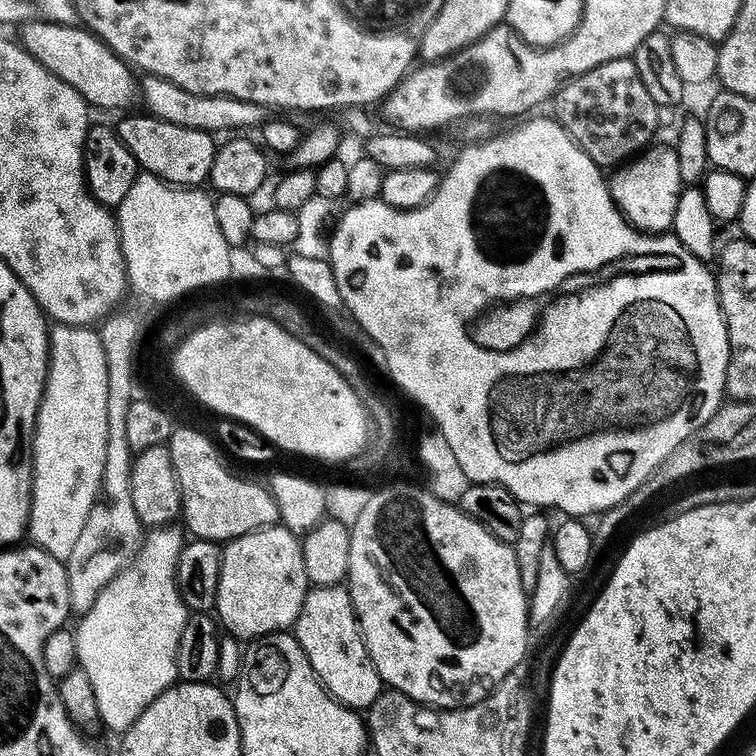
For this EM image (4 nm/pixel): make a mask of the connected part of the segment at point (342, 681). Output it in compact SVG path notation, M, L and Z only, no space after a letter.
M344 584L309 587L300 617L294 625L294 635L314 674L337 702L348 708L367 710L379 698L382 681L368 656L364 635L360 632L352 599Z

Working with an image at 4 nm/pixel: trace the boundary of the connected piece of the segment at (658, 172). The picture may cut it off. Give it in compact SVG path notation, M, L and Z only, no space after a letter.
M651 145L619 165L608 178L608 189L624 219L640 231L662 234L672 226L675 207L684 187L675 147Z

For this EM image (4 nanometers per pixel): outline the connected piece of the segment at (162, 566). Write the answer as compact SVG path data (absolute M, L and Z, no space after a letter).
M165 526L151 529L141 539L134 559L102 589L94 606L90 606L85 616L79 617L80 625L74 628L77 665L84 671L86 678L90 678L90 686L94 686L94 698L98 698L100 724L116 732L115 734L123 734L127 728L134 726L142 710L146 710L146 706L150 706L150 702L154 702L158 694L171 688L178 680L178 638L182 638L182 630L190 613L182 602L176 585L178 558L186 543L185 533L177 528Z

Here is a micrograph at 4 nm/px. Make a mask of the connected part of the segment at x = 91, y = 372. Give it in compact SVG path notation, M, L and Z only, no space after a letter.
M56 324L50 332L48 345L48 379L44 382L44 396L36 415L36 426L30 437L32 461L32 509L28 515L31 543L46 550L54 558L67 562L86 514L90 514L94 490L99 489L102 470L106 466L106 398L108 397L108 371L106 354L102 350L99 331L79 324Z

